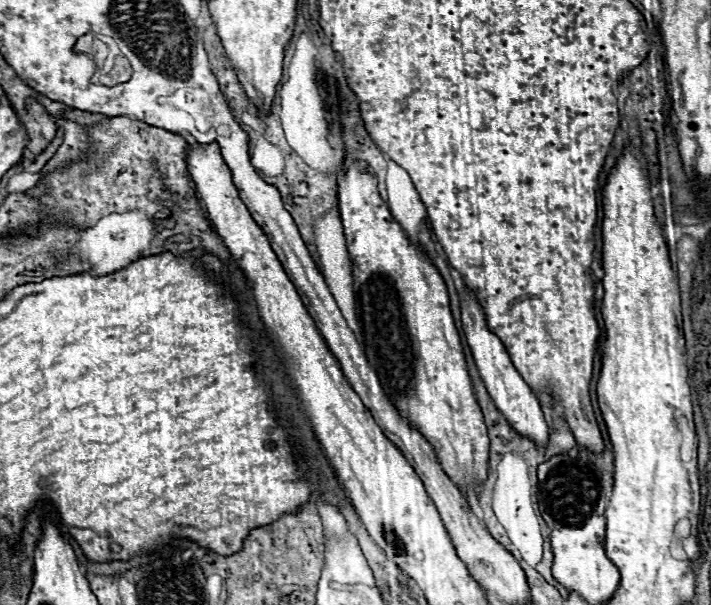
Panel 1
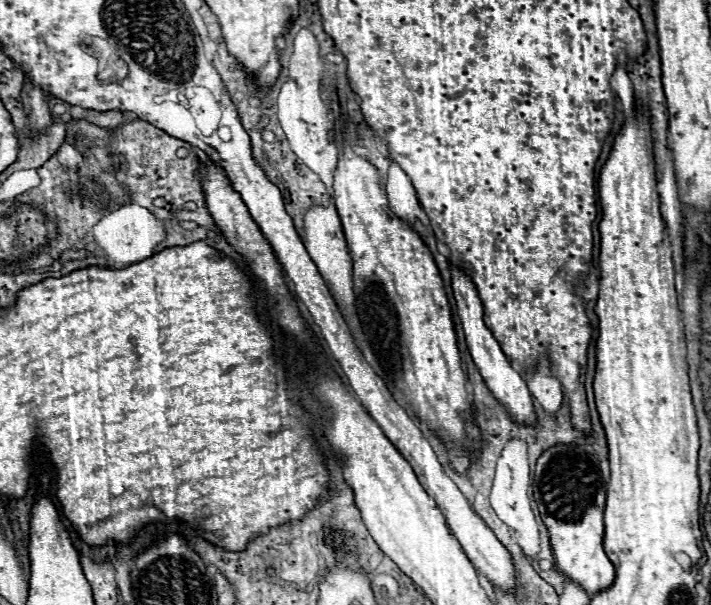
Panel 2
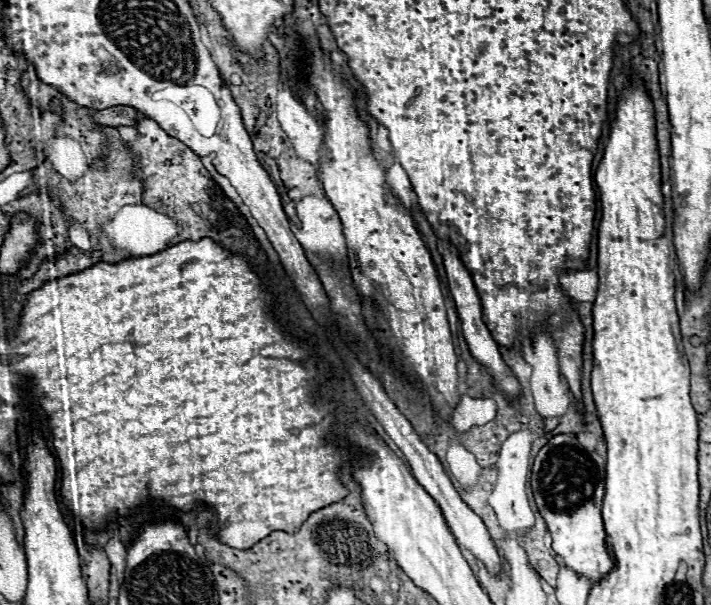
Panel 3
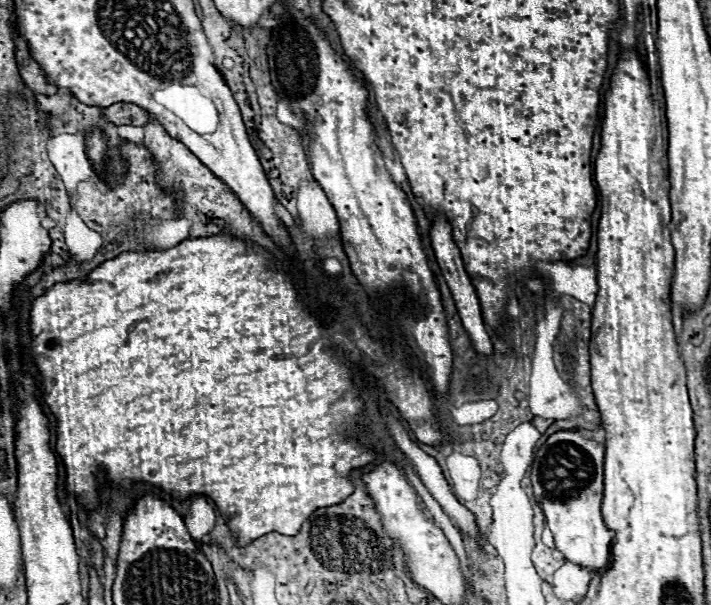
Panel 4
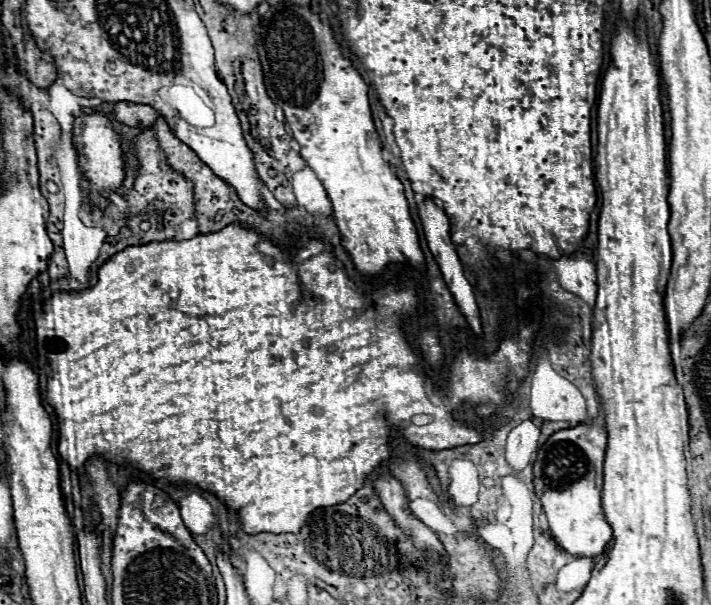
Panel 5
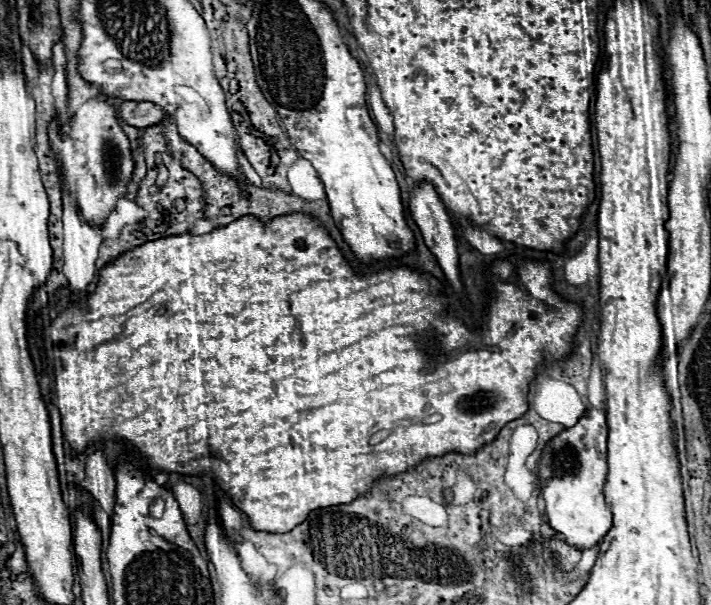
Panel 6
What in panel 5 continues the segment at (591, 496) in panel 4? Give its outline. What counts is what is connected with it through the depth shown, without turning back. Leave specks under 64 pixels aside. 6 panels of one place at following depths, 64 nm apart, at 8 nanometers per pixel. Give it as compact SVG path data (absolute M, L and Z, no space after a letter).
M578 424L568 430L554 432L546 444L538 450L538 458L534 462L534 488L540 498L550 532L558 546L572 556L578 558L602 558L608 540L612 538L612 528L608 526L602 512L602 464L606 450L606 432L598 432L594 424Z

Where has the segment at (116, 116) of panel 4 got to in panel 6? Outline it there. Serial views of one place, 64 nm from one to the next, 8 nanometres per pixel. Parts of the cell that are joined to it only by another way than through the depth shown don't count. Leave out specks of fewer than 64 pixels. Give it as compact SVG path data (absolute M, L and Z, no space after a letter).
M122 102L118 108L120 120L134 128L156 126L164 120L164 110L152 102Z

